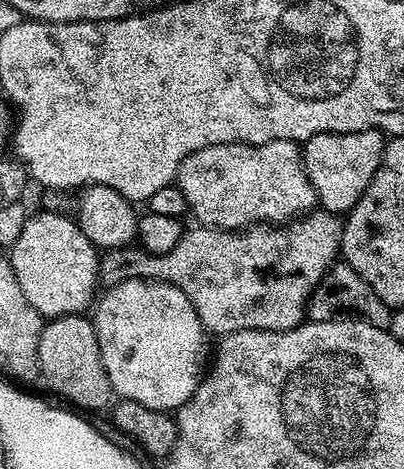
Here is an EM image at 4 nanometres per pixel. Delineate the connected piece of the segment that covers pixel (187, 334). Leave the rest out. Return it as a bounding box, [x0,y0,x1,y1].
[92,281,208,411]

